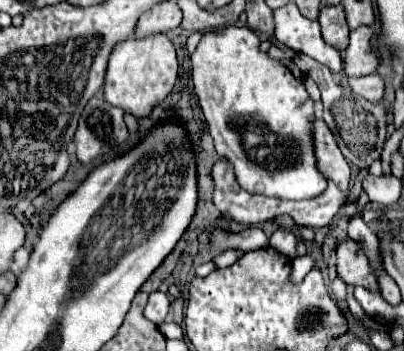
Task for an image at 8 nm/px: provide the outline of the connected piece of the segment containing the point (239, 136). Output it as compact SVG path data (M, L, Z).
M225 26L205 32L191 56L193 82L203 108L209 134L221 158L229 160L237 182L251 194L273 196L281 200L305 200L325 192L327 180L321 176L313 150L313 100L303 86L303 72L293 60L273 60L259 50L259 36L247 26Z

